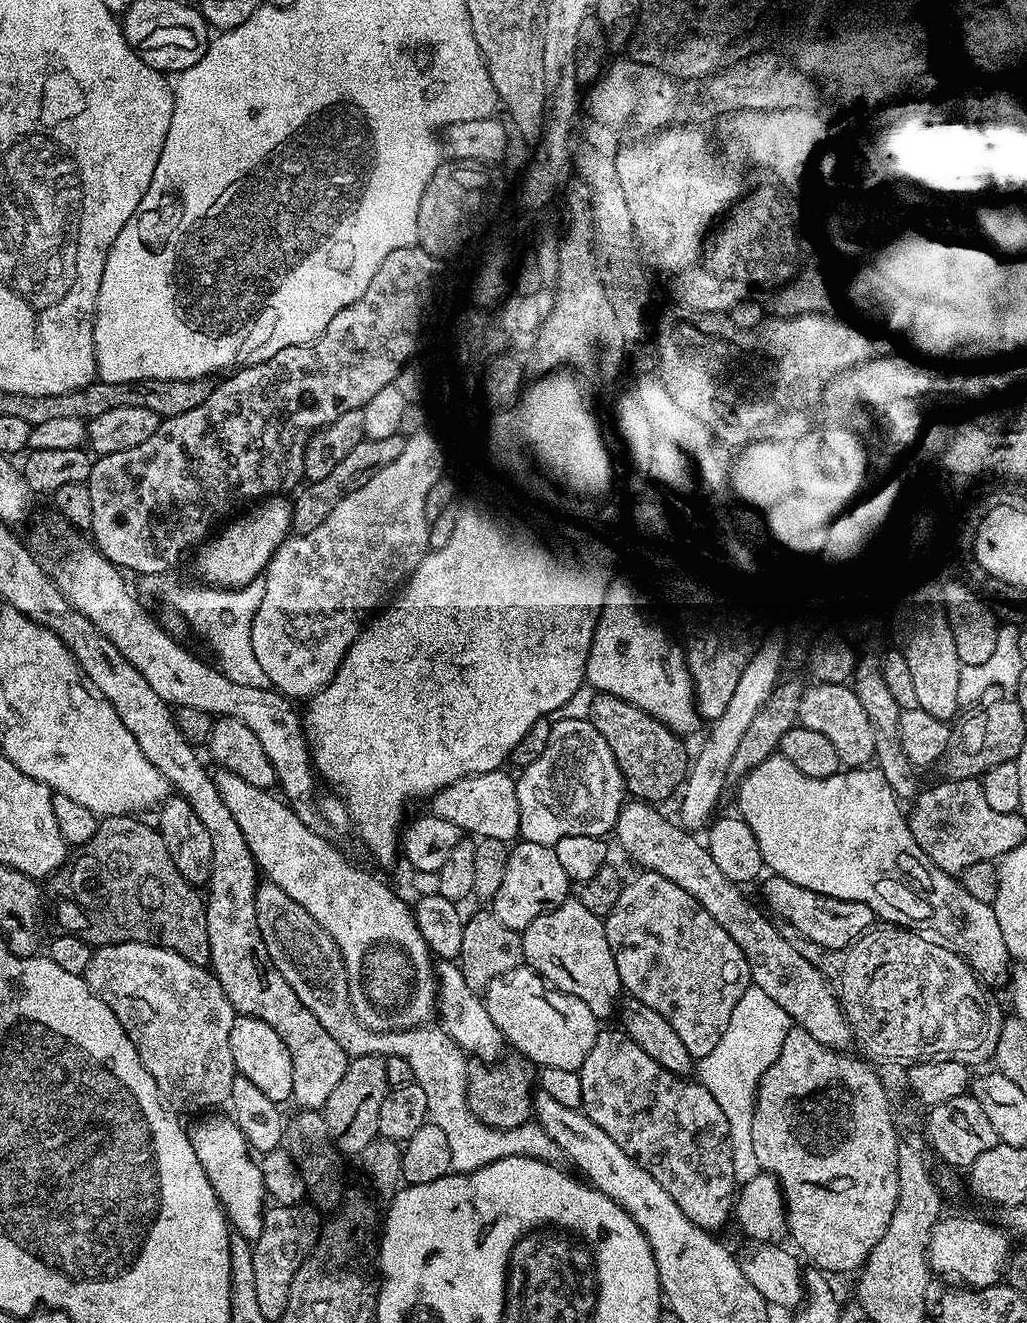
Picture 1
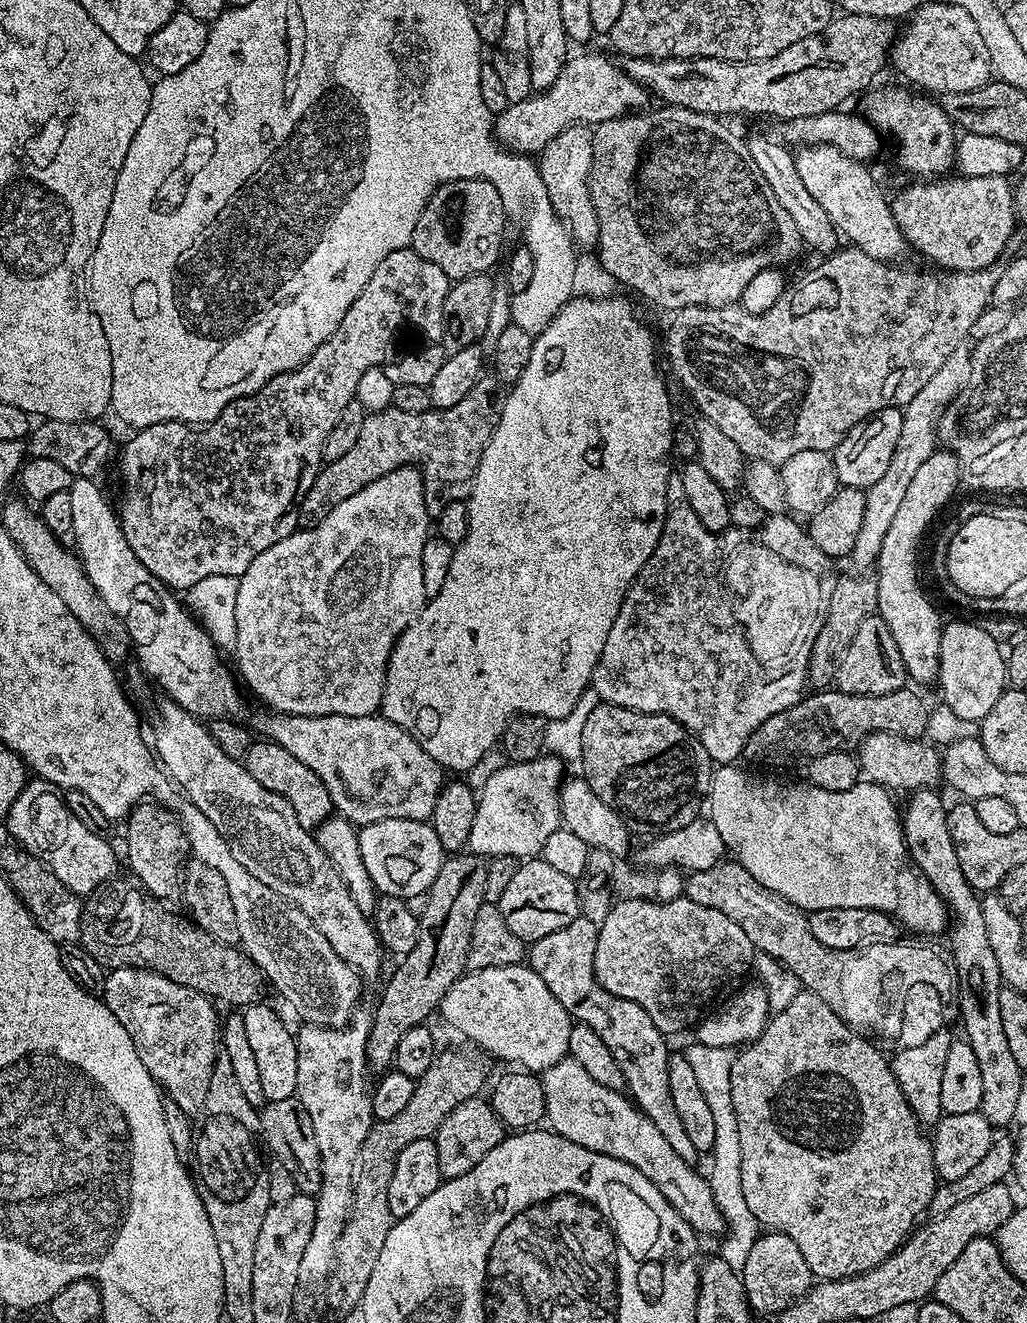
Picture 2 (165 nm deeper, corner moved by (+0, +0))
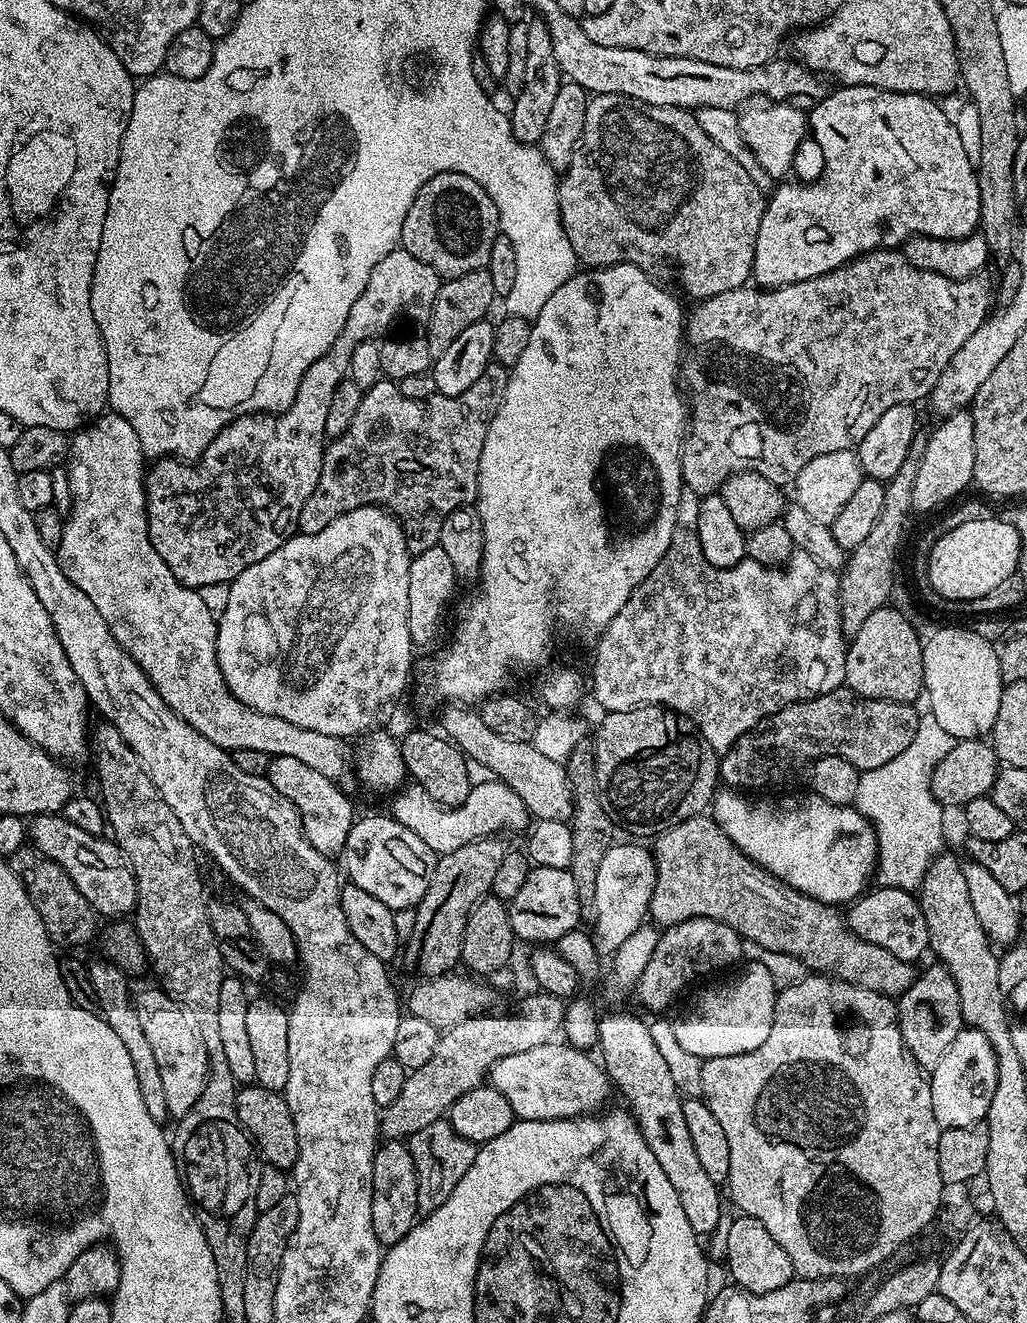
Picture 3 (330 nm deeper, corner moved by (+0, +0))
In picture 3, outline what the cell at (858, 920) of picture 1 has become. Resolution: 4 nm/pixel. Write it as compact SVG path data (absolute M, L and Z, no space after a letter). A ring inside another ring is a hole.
M873 887L847 905L846 919L849 930L858 934L858 938L881 947L882 950L890 950L890 954L897 960L916 962L923 952L929 951L922 906L919 899L906 889Z

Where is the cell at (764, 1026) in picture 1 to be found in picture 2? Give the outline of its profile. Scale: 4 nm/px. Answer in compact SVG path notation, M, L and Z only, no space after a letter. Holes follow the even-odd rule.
M695 1042L689 1043L686 1055L694 1074L698 1077L698 1086L702 1086L702 1095L706 1098L706 1106L710 1106L710 1114L714 1117L714 1146L710 1153L712 1159L712 1173L707 1173L706 1179L712 1191L714 1202L720 1208L720 1213L727 1225L732 1226L732 1232L742 1244L728 1244L722 1252L722 1259L732 1268L743 1269L746 1262L747 1249L745 1246L752 1243L757 1236L761 1235L762 1225L750 1214L750 1206L746 1204L746 1194L742 1192L742 1142L738 1142L738 1118L734 1114L734 1098L732 1097L732 1062L733 1053L727 1047L706 1046Z

